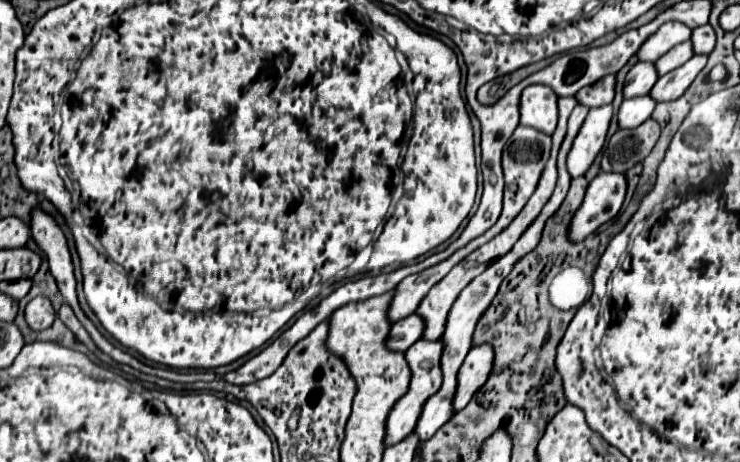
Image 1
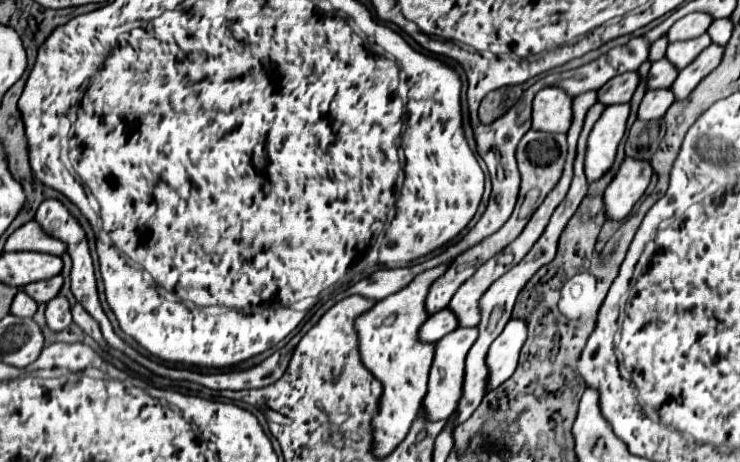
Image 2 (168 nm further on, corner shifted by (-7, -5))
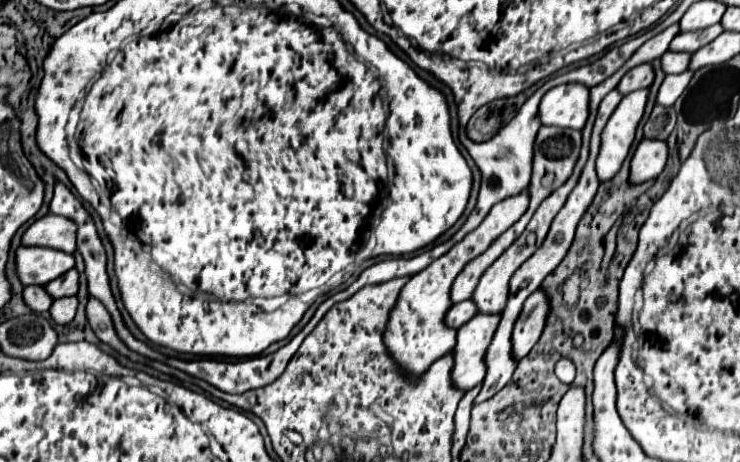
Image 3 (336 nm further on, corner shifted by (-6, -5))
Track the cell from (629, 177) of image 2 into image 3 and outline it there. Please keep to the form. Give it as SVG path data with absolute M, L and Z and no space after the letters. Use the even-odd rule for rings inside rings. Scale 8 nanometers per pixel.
M643 139L633 157L631 157L631 171L629 171L629 183L639 185L649 179L655 179L667 161L667 145L665 141L657 139Z

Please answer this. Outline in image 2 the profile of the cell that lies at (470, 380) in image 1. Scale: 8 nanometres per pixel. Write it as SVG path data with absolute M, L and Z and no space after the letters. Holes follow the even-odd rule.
M510 319L504 327L498 341L492 343L488 351L488 369L490 369L490 389L502 385L518 365L518 355L528 337L528 327L524 319Z

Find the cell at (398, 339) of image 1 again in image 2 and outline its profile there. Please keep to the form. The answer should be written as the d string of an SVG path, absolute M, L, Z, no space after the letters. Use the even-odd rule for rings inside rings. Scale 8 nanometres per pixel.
M442 309L442 311L428 317L428 321L422 325L418 337L420 337L420 341L436 343L444 335L452 333L456 327L458 327L458 319L454 317L454 311L452 309Z

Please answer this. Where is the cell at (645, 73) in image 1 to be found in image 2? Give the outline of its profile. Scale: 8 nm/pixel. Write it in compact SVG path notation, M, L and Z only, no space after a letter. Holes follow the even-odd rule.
M664 57L664 59L652 63L650 75L648 75L648 87L650 89L670 87L676 77L678 77L678 69L674 69L674 65L670 61L666 61L666 57Z

